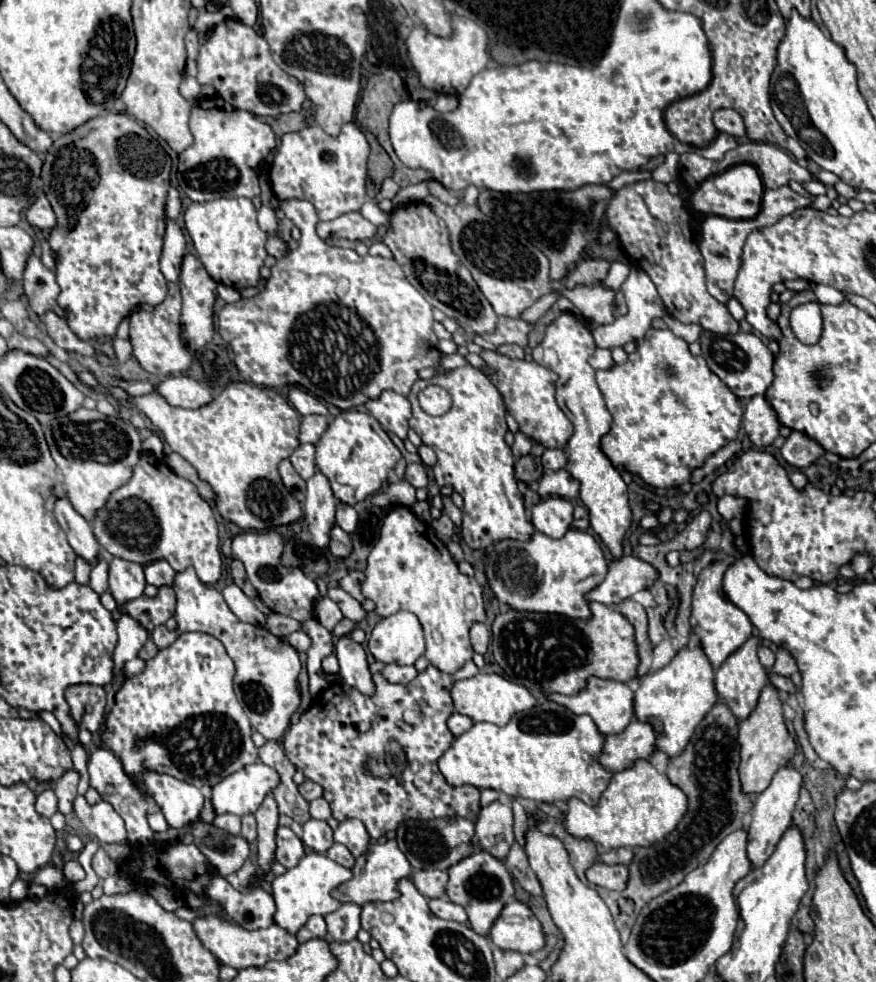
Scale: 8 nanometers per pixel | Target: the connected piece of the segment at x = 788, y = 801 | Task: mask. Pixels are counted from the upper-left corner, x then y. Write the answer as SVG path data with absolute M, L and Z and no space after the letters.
M784 766L774 774L770 786L754 802L752 822L748 828L748 858L750 858L752 866L764 864L764 860L768 860L768 856L772 854L772 848L776 848L780 836L792 824L792 812L794 812L794 806L800 796L800 786L802 786L800 772L794 770L792 766Z

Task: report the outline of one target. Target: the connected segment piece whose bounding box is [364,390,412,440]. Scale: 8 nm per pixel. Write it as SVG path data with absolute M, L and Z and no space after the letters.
M386 390L380 394L378 400L368 400L364 406L380 422L380 426L386 432L392 432L398 438L406 440L408 420L412 416L410 402L406 396L400 396L392 390Z

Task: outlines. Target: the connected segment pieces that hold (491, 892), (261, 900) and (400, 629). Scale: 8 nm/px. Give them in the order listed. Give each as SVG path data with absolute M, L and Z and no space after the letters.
M480 850L474 852L472 856L460 860L460 864L452 866L448 870L448 886L446 886L446 894L454 904L460 904L466 912L468 912L468 920L472 924L472 930L476 934L488 936L492 924L496 922L496 918L500 916L502 908L514 898L514 884L512 884L512 876L506 870L504 862L494 858L492 854Z
M214 876L206 888L206 898L216 900L220 908L246 930L268 928L274 924L276 904L272 894L262 888L238 892L222 876Z
M406 610L382 618L370 634L368 650L384 664L414 664L426 652L418 618Z

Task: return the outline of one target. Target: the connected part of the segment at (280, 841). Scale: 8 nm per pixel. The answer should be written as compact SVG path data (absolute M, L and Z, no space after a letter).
M286 826L278 828L276 846L278 846L276 848L276 860L286 868L294 868L300 862L300 858L306 854L302 840Z

